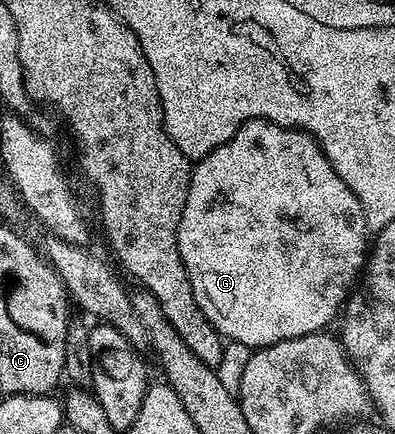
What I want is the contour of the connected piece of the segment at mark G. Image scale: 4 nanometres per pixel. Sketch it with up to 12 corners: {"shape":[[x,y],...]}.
{"shape":[[243,123],[177,247],[250,348],[326,329],[367,261],[312,134]]}

